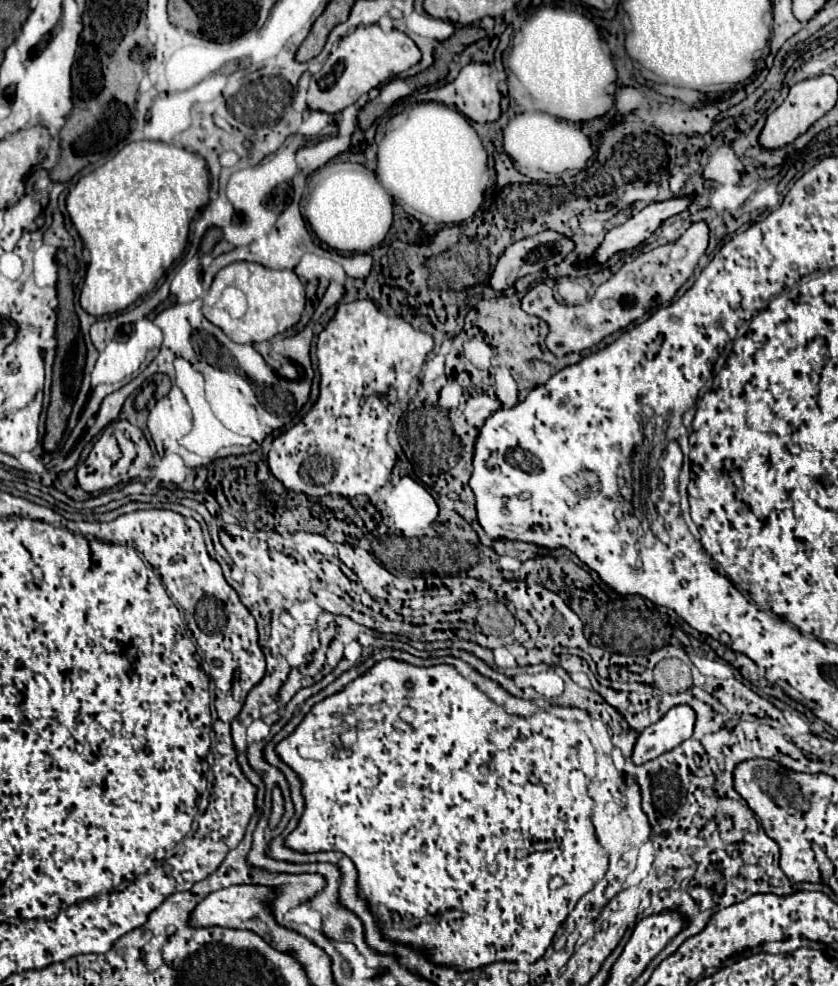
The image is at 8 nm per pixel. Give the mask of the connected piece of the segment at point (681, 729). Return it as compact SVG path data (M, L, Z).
M689 706L671 708L659 722L639 732L637 742L633 746L631 762L643 764L673 750L693 734L693 724L695 712Z

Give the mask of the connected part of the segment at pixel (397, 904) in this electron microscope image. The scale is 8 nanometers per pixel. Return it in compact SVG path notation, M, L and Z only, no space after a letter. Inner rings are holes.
M381 660L367 674L349 682L345 686L345 690L329 696L325 702L315 704L311 708L311 712L305 716L305 720L297 726L297 730L291 736L287 736L283 742L277 744L277 754L283 758L283 762L287 762L301 776L303 796L307 802L305 812L299 820L299 826L285 838L285 844L295 850L301 850L301 852L339 850L339 852L347 854L357 866L361 894L373 906L385 906L387 910L391 910L395 914L393 922L389 922L383 932L391 940L401 940L401 942L409 942L413 946L427 948L435 964L453 966L455 970L473 970L473 968L479 968L479 966L485 966L491 962L499 962L499 960L509 960L509 962L539 960L545 954L547 946L551 944L555 930L559 928L559 924L565 920L565 916L575 906L577 898L583 892L587 892L607 870L607 854L599 846L599 842L593 834L593 826L591 826L593 800L587 796L587 784L589 784L591 776L595 774L595 752L593 752L589 738L577 728L577 724L559 720L545 710L541 710L529 718L519 718L519 716L507 714L501 706L491 702L473 682L463 678L453 666L441 664L441 666L417 668L417 666L411 666L405 662L397 662L397 660ZM403 706L411 706L417 710L413 724L405 724L399 718L399 710ZM347 718L355 720L357 736L359 736L357 744L353 746L351 756L347 756L347 758L329 756L325 760L311 760L311 758L303 758L299 754L297 736L305 736L305 730L319 730L325 726L327 728L341 726L341 722L347 722ZM553 876L565 878L565 900L559 900L559 894L555 894L557 890L549 890L549 880ZM543 908L545 908L545 932L541 932L541 910ZM445 912L453 912L453 916L457 920L461 918L463 922L449 920L449 916L445 916ZM473 926L477 928L477 932L487 932L487 936L491 936L489 930L501 932L501 936L493 936L493 952L489 952L489 948L485 948L485 952L481 952L481 944L477 944L477 940L465 940L465 936L469 936L469 932L473 932ZM527 926L529 928L539 926L539 928L537 928L537 932L521 932L521 928L527 928Z

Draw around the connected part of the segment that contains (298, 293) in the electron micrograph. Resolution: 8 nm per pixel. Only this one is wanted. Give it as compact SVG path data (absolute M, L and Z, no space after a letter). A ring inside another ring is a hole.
M233 262L225 266L223 270L219 270L209 288L209 294L205 294L203 298L203 316L215 326L219 326L237 344L253 344L253 342L271 340L275 334L281 334L287 328L295 326L301 318L303 308L305 308L305 288L293 270L271 270L253 262ZM227 286L239 288L247 296L249 308L241 320L233 320L229 318L225 310L219 310L217 306L213 306L213 302L217 300L217 292L221 292Z

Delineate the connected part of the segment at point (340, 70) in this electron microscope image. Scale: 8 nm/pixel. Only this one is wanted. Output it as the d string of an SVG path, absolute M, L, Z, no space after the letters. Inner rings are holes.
M377 24L355 28L351 34L343 36L337 50L327 58L323 68L313 74L309 92L307 92L307 106L311 110L321 110L327 114L341 112L343 108L357 102L361 94L385 84L393 76L409 70L421 60L421 52L415 42L399 32L399 30L381 30Z

